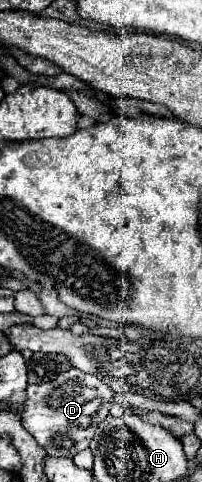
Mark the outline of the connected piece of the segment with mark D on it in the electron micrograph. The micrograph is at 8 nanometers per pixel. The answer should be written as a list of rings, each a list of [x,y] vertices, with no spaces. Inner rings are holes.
[[[68,370],[52,382],[28,384],[26,402],[18,412],[22,426],[34,436],[34,440],[46,450],[48,456],[72,458],[74,454],[88,448],[98,422],[106,418],[114,400],[114,390],[96,374],[86,374],[82,370]],[[82,386],[82,390],[78,390]]]

